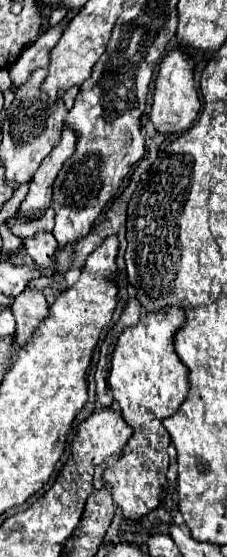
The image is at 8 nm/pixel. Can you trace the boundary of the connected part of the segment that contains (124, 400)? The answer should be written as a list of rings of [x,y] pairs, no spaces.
[[[171,306],[167,314],[145,314],[135,326],[123,330],[111,358],[109,388],[125,422],[133,428],[133,436],[127,442],[123,458],[111,470],[103,472],[103,480],[127,520],[141,520],[159,508],[167,496],[165,472],[169,468],[167,446],[171,444],[171,436],[163,420],[179,410],[189,390],[189,370],[173,348],[173,334],[183,320],[185,316],[179,306]]]

